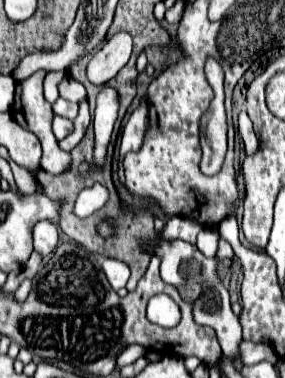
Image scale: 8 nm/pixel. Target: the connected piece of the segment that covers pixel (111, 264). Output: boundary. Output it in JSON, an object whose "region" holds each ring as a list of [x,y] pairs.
{"region":[[[105,258],[105,260],[103,260],[103,270],[105,270],[105,274],[107,274],[109,284],[111,284],[115,290],[125,288],[125,284],[127,284],[127,280],[129,280],[129,266],[127,266],[127,264],[123,264],[123,262],[119,262],[119,260],[109,260],[109,258]]]}

